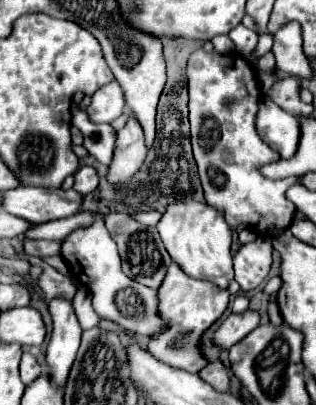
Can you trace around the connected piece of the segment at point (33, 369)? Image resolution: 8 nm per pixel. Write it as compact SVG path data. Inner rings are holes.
M30 353L22 355L22 363L20 363L20 377L26 385L30 385L34 379L38 379L42 375L42 367L38 365L36 357L32 357Z

